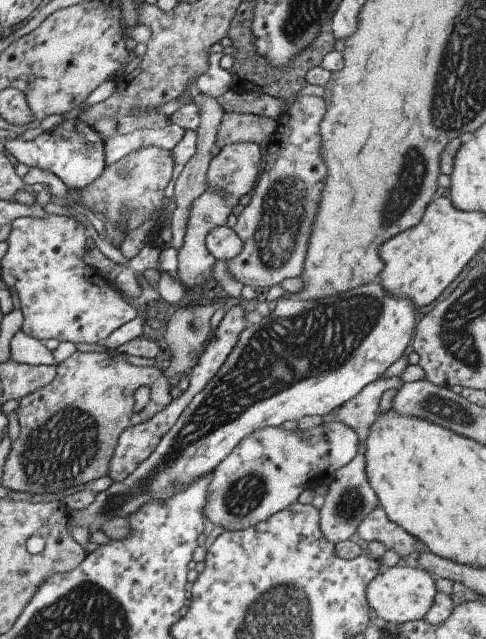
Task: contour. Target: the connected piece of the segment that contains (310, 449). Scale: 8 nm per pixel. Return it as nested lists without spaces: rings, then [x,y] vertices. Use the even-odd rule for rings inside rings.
[[[326,421],[311,430],[287,431],[282,426],[250,433],[213,470],[203,512],[225,531],[250,528],[295,503],[304,490],[333,481],[339,468],[357,453],[358,435],[338,421]]]

